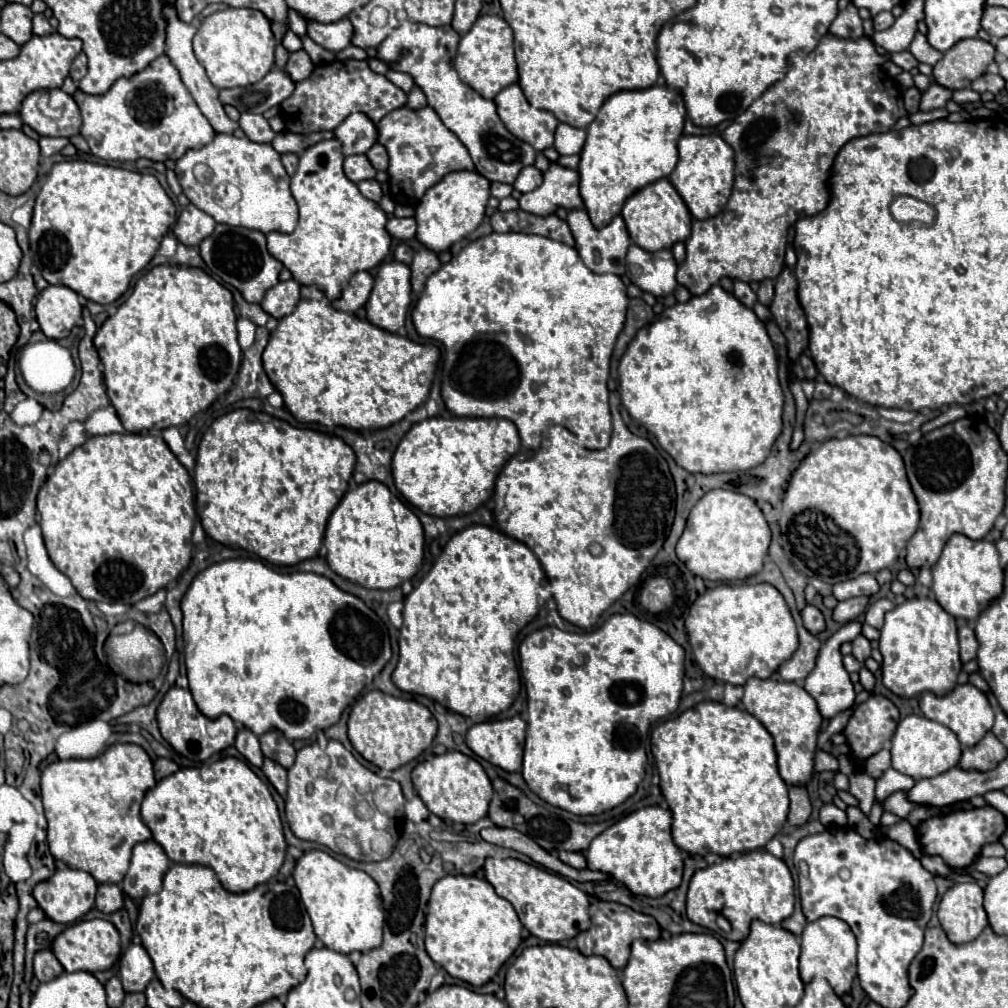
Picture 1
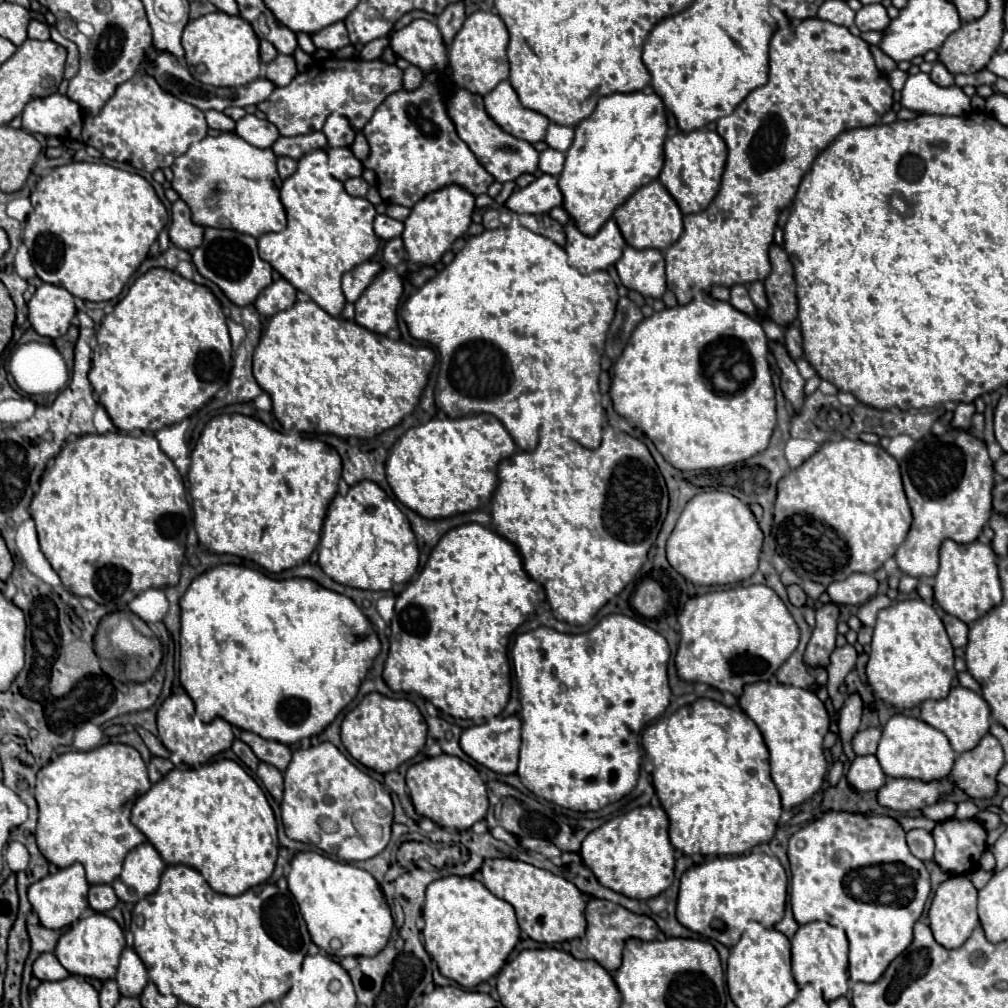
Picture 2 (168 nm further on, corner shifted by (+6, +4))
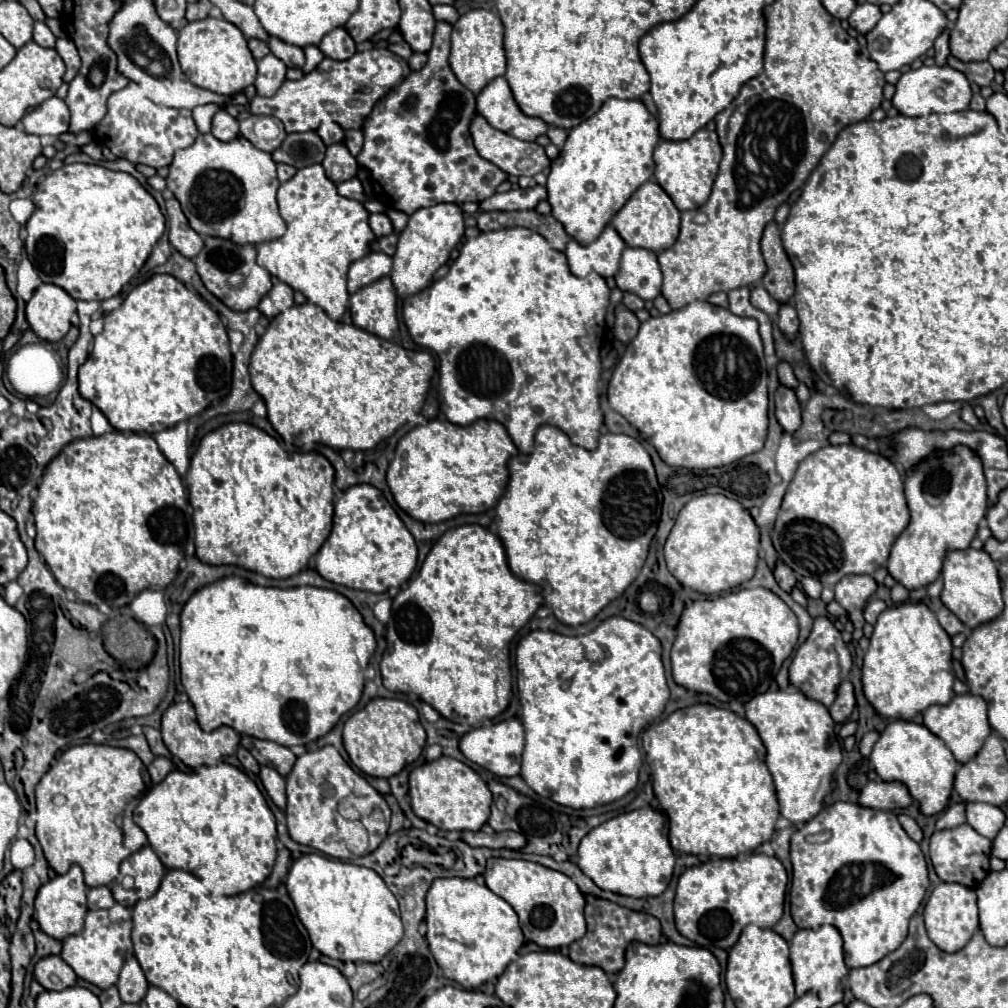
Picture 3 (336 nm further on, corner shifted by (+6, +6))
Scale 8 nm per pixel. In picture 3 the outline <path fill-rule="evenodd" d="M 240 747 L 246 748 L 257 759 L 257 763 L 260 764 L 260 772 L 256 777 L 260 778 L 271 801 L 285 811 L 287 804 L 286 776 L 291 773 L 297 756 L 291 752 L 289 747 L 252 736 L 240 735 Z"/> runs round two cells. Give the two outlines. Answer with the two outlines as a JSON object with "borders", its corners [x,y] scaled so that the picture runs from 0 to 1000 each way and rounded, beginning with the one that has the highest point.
{"borders":[[[[238,729],[238,741],[244,742],[255,757],[261,760],[269,760],[278,768],[286,770],[291,759],[295,755],[295,750],[289,746],[287,741],[279,740],[269,734],[260,734],[250,730]]],[[[258,759],[258,766],[254,771],[258,772],[259,778],[269,795],[276,802],[283,805],[285,798],[284,771],[278,770],[275,764],[272,764],[269,760],[261,759]]]]}

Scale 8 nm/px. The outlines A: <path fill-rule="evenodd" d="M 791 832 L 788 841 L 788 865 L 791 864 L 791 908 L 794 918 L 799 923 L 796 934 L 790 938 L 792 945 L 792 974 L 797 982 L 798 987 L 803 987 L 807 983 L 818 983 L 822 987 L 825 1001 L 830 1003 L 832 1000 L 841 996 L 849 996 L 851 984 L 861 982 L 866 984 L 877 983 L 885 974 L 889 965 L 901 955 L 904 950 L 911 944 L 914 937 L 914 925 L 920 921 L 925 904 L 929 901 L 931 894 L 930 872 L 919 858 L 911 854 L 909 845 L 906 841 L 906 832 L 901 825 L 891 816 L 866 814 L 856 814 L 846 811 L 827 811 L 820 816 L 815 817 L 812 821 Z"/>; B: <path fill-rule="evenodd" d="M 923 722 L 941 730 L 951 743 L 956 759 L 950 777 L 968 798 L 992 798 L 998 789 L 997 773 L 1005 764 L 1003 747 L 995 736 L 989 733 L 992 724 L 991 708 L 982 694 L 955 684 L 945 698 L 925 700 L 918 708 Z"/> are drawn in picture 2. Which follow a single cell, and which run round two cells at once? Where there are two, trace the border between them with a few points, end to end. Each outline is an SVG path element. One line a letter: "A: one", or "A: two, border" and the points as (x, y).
A: two, border (800, 925), (813, 920), (824, 920), (842, 929), (848, 942), (847, 973), (851, 983)
B: two, border (988, 733), (986, 732), (972, 748), (956, 755)

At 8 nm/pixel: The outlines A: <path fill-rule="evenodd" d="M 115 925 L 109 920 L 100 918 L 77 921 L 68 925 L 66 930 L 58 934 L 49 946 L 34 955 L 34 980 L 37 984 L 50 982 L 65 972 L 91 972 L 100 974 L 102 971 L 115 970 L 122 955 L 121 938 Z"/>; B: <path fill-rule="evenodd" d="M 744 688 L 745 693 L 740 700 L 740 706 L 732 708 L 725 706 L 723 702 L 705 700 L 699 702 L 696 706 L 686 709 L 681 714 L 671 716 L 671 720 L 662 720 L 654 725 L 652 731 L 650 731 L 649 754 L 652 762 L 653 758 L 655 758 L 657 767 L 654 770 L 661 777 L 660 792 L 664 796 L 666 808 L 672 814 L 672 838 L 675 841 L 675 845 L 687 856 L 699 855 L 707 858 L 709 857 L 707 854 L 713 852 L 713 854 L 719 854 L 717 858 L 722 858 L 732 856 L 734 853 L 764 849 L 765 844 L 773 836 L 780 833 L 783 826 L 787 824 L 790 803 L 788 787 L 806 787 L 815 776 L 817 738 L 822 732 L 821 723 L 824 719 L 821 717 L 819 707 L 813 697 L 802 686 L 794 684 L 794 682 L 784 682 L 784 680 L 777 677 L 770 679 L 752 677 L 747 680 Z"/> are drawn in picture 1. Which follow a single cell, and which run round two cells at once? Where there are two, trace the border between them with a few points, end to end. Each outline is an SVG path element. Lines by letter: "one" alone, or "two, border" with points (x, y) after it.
A: two, border (48, 946), (56, 958), (64, 970)
B: two, border (740, 706), (743, 706), (772, 737), (776, 753), (777, 771), (788, 786)

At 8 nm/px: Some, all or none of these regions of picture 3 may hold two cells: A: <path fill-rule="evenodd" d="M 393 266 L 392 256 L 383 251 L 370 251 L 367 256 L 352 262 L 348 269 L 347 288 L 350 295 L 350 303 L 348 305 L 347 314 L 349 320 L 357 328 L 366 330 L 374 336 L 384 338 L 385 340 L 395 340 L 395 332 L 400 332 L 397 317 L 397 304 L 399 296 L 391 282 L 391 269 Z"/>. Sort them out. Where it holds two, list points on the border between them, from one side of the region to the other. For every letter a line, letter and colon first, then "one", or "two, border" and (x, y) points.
A: two, border (389, 277), (384, 275), (363, 285), (350, 295)

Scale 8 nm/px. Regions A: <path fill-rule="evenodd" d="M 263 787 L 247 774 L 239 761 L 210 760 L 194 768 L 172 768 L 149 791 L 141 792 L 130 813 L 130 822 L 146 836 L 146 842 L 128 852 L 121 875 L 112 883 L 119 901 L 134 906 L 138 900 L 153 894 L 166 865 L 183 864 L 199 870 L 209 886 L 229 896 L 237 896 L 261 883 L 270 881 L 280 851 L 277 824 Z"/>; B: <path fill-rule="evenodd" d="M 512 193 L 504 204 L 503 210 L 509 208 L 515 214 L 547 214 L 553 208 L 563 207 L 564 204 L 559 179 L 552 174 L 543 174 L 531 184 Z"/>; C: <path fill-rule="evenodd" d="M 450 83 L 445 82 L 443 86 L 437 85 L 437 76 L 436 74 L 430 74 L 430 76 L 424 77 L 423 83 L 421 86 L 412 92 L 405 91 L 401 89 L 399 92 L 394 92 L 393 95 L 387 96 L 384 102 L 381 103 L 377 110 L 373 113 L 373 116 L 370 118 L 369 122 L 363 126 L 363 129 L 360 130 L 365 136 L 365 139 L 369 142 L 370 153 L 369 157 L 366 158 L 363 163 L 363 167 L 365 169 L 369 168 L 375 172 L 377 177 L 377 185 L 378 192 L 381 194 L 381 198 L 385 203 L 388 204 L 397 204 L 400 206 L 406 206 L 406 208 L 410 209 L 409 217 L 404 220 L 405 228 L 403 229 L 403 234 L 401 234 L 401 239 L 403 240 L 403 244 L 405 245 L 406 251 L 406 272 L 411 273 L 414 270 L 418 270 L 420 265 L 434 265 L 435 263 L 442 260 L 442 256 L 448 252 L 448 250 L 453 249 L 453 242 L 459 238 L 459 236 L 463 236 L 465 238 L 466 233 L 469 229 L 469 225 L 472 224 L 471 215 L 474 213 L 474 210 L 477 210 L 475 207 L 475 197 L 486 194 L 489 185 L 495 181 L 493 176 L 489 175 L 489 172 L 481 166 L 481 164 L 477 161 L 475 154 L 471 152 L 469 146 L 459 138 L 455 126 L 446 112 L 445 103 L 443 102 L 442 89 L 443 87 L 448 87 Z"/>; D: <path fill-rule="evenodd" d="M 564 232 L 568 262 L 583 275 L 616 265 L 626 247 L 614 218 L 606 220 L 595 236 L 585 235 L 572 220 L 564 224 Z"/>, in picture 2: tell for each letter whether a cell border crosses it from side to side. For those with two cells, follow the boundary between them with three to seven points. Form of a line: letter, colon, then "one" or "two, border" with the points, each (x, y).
A: two, border (146, 841), (156, 849), (166, 864)
B: one
C: two, border (475, 196), (462, 185), (449, 183), (426, 193), (410, 209)
D: one

